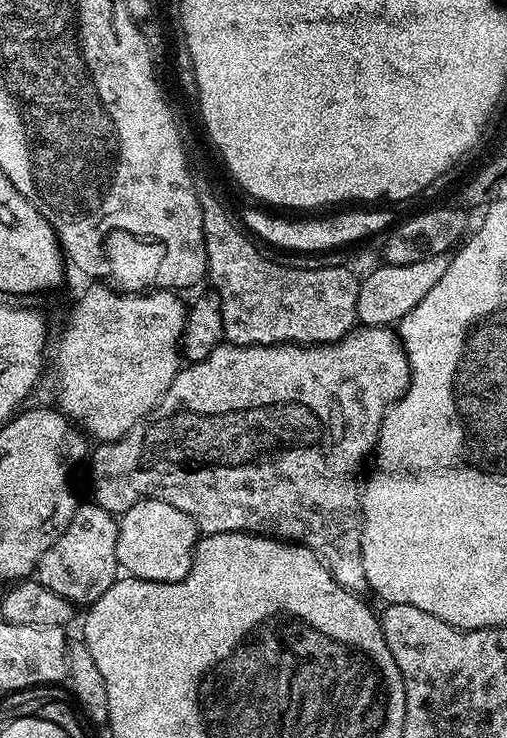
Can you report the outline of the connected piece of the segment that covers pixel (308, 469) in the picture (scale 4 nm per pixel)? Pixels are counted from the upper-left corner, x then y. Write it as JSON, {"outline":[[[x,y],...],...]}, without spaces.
{"outline":[[[357,326],[348,335],[335,340],[333,344],[248,344],[252,342],[221,342],[206,358],[181,367],[172,384],[164,392],[164,397],[149,410],[124,436],[116,440],[100,442],[91,449],[92,488],[96,491],[94,502],[113,514],[123,514],[138,500],[161,500],[178,506],[182,514],[189,516],[197,529],[204,534],[223,532],[250,532],[263,534],[281,540],[303,544],[324,563],[326,570],[343,588],[357,594],[369,591],[366,570],[362,566],[362,546],[360,545],[360,497],[358,488],[352,485],[352,475],[360,468],[364,459],[373,455],[376,439],[380,436],[380,426],[390,405],[402,399],[412,371],[408,365],[408,355],[400,343],[397,333],[391,327],[374,328]]]}

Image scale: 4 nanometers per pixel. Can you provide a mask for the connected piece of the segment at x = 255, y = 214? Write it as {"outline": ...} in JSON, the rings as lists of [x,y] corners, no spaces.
{"outline":[[[260,206],[252,207],[256,208],[248,208],[244,212],[243,227],[257,241],[265,240],[276,248],[289,248],[292,252],[332,252],[335,248],[346,247],[347,244],[359,245],[364,242],[359,240],[364,240],[367,236],[379,237],[387,233],[393,223],[391,214],[383,212],[380,209],[383,207],[380,206],[348,206],[331,214],[316,214],[311,218],[293,218],[288,214],[273,214]]]}

